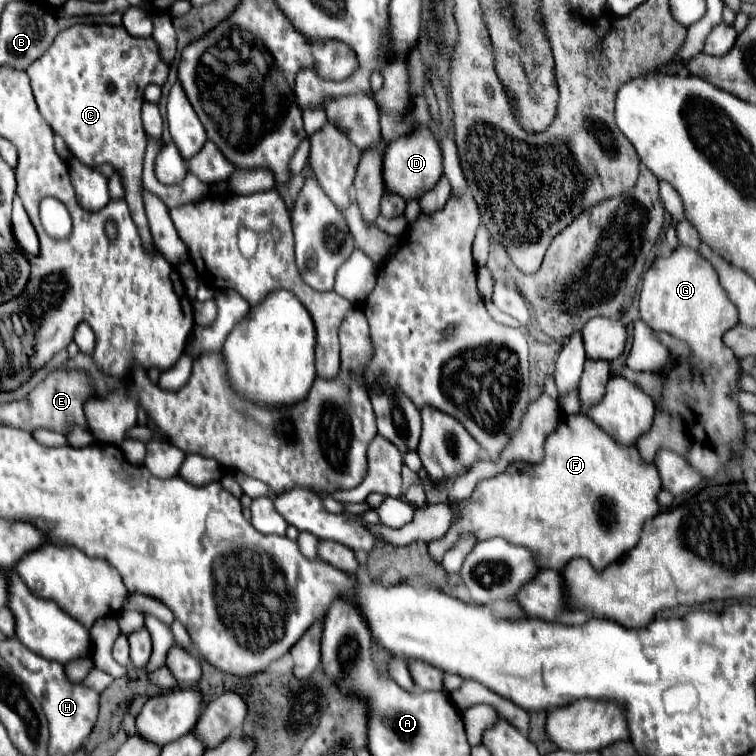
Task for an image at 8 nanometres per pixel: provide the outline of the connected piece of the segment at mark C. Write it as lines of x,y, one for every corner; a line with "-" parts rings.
74,24
58,34
50,50
26,68
34,98
42,118
62,136
68,150
90,168
104,162
120,172
124,200
138,226
142,246
148,254
158,254
150,238
142,202
142,160
146,150
146,134
142,128
142,94
152,82
164,84
168,64
158,54
152,38
134,38
122,26
110,24

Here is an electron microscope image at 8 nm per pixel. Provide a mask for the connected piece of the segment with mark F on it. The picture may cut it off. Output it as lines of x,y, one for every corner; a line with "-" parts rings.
584,414
564,416
558,428
544,442
542,462
510,464
502,474
480,480
470,498
452,504
452,512
458,518
454,518
450,530
442,538
428,542
428,554
432,560
442,562
446,550
456,546
464,534
472,534
476,540
500,536
512,546
526,546
534,550
534,558
538,558
538,566
542,568
560,570
568,560
580,556
590,560
594,568
602,570
636,546
644,522
660,512
660,504
656,500
660,486
662,482
658,482
654,462
642,462
634,446
620,446
614,438
610,438
610,434
598,430
598,426
594,426
594,422
590,422

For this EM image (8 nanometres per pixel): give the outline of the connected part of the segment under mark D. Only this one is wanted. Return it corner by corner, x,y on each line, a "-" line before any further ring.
416,130
410,136
398,138
396,142
386,146
384,152
384,164
382,164
382,176
384,176
384,188
392,194
402,196
408,200
418,200
424,192
428,192
434,182
442,176
442,152
438,148
438,142
430,130

